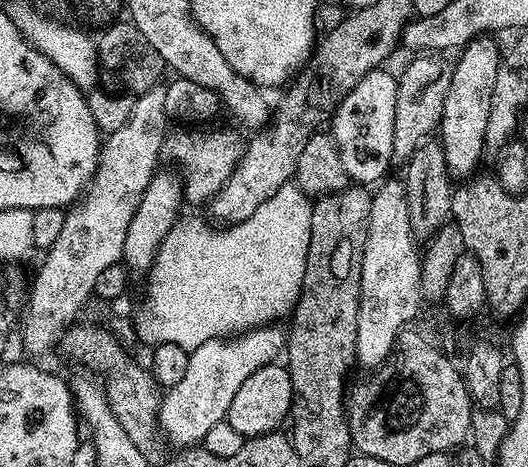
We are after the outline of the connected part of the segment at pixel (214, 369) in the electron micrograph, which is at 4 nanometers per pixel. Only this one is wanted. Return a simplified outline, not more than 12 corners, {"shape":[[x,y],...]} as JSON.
{"shape":[[282,325],[214,338],[166,387],[159,429],[202,443],[241,384],[284,353]]}

